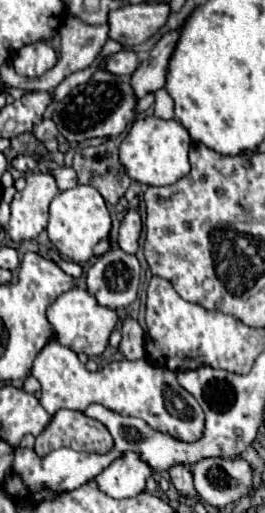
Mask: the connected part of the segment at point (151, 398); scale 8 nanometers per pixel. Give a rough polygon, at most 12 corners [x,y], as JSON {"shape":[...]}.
{"shape":[[51,340],[31,374],[41,406],[97,402],[181,442],[205,414],[177,372],[145,358],[89,372]]}

